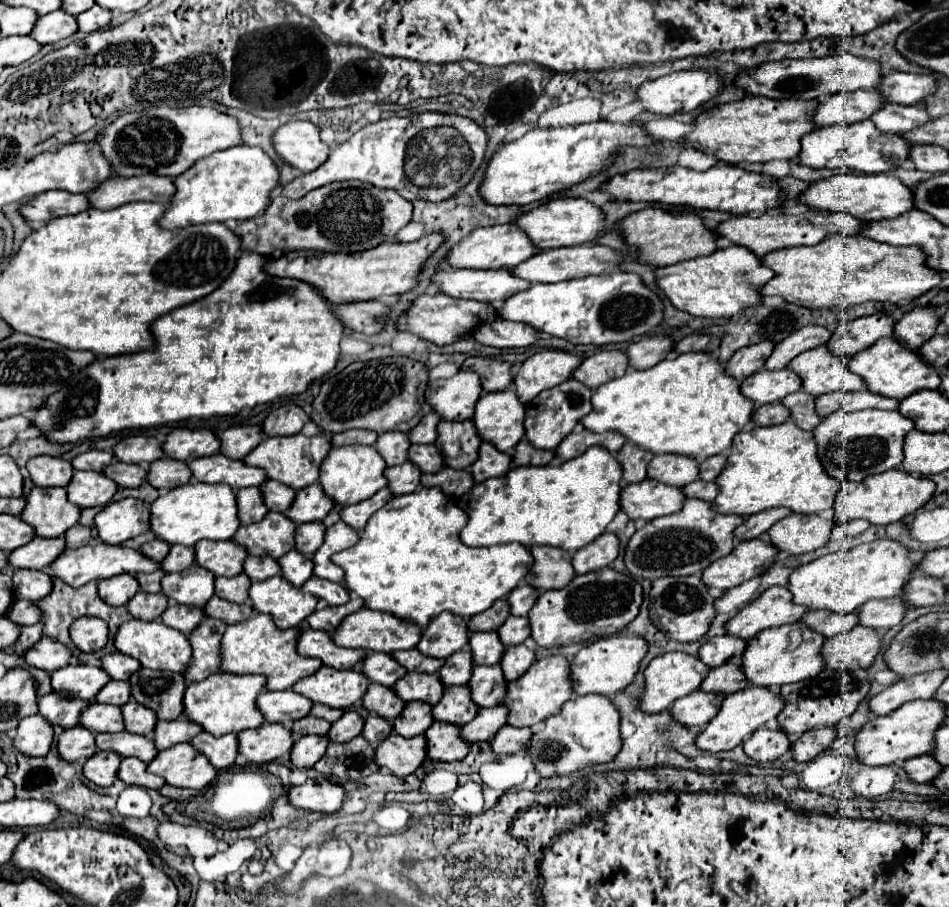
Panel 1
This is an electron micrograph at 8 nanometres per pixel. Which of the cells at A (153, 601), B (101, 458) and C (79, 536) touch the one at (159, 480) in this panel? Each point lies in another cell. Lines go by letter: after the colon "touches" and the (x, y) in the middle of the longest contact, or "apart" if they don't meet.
A: apart
B: apart
C: apart

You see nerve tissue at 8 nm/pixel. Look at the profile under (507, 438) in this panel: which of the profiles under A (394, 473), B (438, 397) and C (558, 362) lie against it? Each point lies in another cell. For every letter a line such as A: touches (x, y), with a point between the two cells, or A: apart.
A: apart
B: touches (475, 404)
C: touches (517, 395)

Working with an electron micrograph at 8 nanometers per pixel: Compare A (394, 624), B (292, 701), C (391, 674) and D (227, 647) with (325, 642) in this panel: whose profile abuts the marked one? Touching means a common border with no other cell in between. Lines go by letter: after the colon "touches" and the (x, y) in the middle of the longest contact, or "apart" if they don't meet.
A: touches (344, 647)
B: apart
C: touches (362, 659)
D: touches (304, 655)

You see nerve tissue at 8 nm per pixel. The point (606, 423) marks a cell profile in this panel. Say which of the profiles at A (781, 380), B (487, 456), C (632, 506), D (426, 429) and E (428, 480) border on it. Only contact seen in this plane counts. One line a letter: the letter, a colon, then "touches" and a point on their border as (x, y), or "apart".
A: touches (744, 395)
B: apart
C: apart
D: apart
E: apart

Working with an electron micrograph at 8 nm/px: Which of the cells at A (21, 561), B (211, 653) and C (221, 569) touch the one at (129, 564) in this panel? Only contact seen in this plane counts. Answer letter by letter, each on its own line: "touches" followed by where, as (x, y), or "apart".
A: touches (56, 559)
B: apart
C: apart

